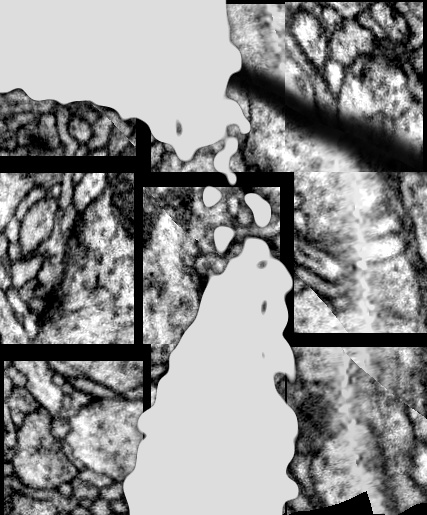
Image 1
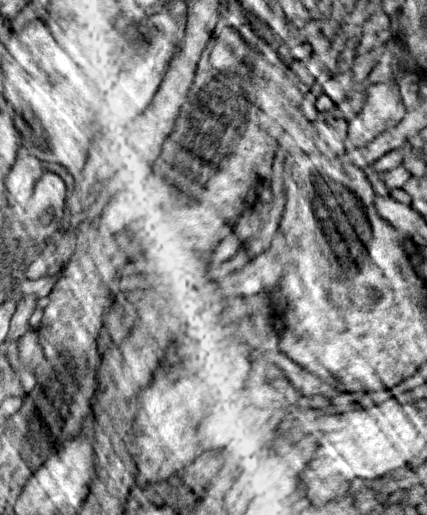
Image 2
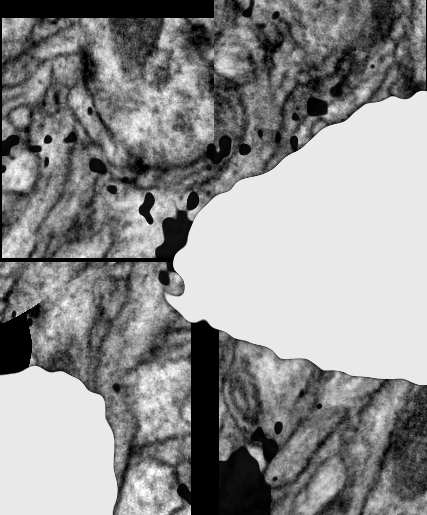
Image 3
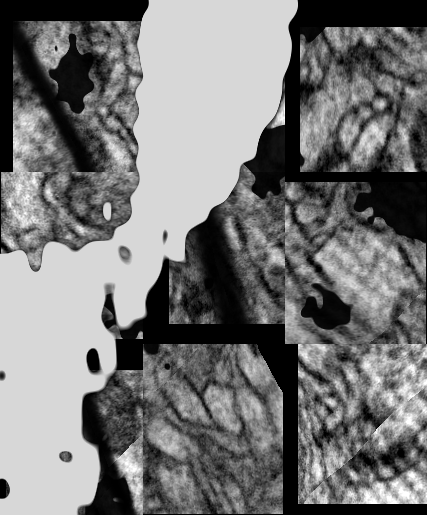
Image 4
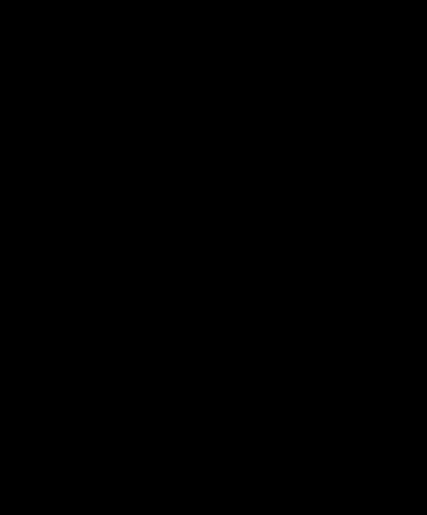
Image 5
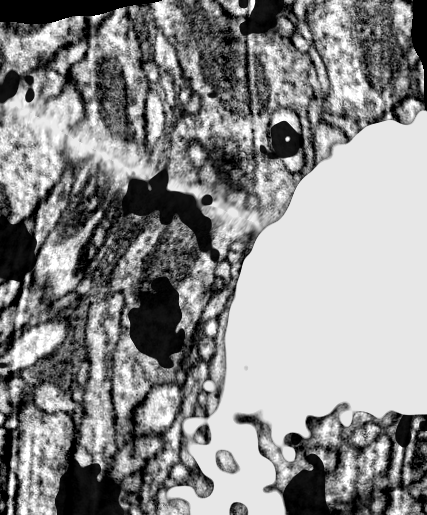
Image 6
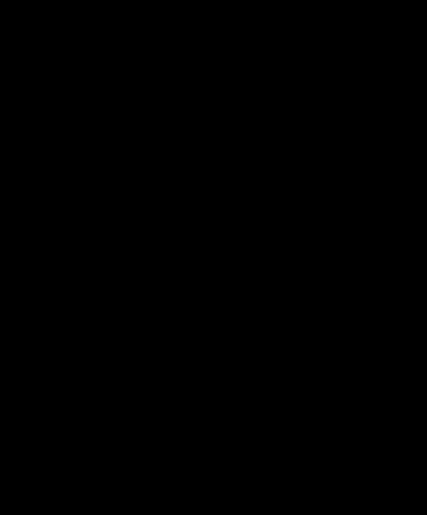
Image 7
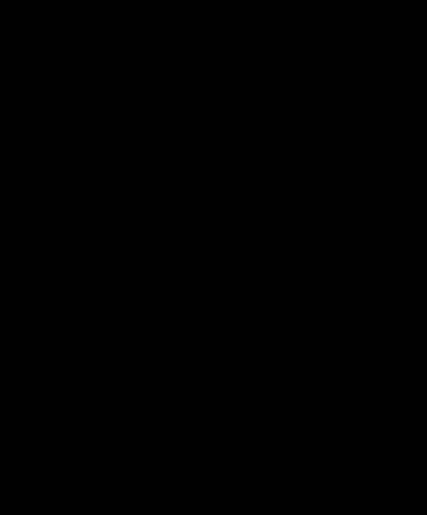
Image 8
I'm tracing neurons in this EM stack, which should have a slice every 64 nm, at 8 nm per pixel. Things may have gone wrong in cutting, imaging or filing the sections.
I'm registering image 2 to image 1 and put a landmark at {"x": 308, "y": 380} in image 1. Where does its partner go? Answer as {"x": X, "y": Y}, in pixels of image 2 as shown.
{"x": 189, "y": 457}

